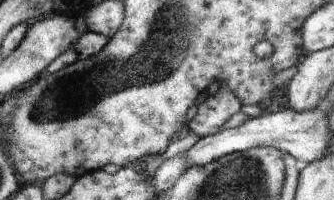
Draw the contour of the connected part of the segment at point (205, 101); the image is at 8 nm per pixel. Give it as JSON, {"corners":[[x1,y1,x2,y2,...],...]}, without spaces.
{"corners":[[221,82,215,94,206,93,197,104,197,115,187,123,196,135,211,136,221,131,225,123,241,111,241,101,236,99,227,83]]}

